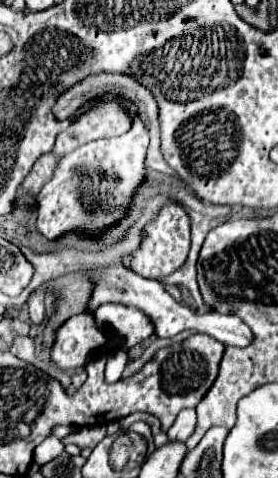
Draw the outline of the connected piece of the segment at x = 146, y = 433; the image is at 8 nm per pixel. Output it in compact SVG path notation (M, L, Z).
M135 422L129 426L129 430L137 430L137 434L141 434L148 442L147 456L151 455L155 450L153 436L151 436L151 426L147 422Z

